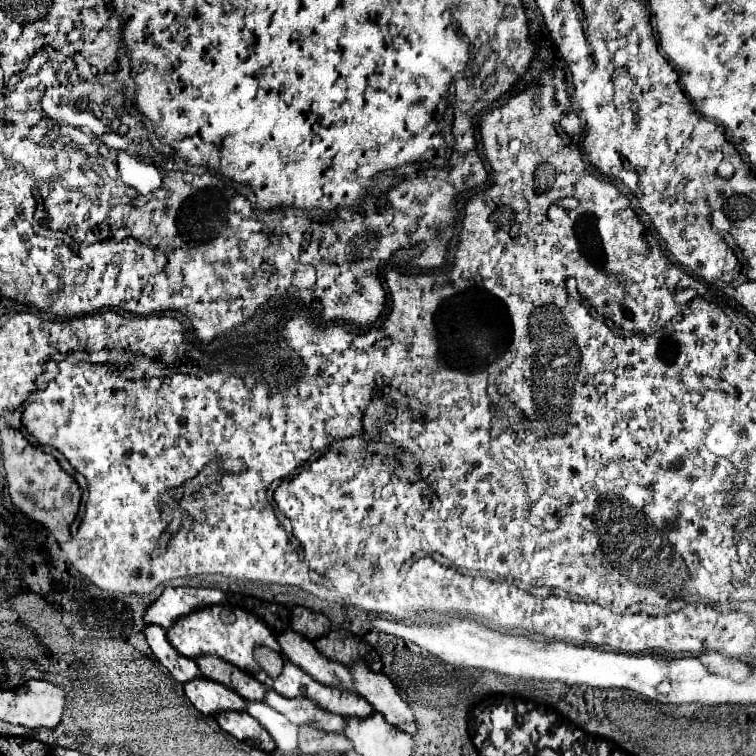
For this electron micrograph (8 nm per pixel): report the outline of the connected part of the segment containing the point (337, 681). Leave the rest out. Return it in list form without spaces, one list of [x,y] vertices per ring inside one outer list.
[[[285,630],[277,634],[277,642],[281,646],[281,652],[289,658],[289,662],[305,670],[317,682],[333,688],[353,688],[349,668],[321,656],[321,652],[317,652],[313,642],[305,636],[299,636],[293,630]]]

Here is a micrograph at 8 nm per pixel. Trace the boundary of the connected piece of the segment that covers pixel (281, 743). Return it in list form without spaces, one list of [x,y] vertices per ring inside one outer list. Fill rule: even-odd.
[[[247,702],[245,710],[261,726],[265,726],[265,730],[271,734],[271,738],[275,740],[275,744],[277,744],[279,750],[283,750],[283,752],[297,750],[297,726],[291,724],[283,714],[279,714],[277,710],[273,710],[265,702],[261,702],[261,704]]]

